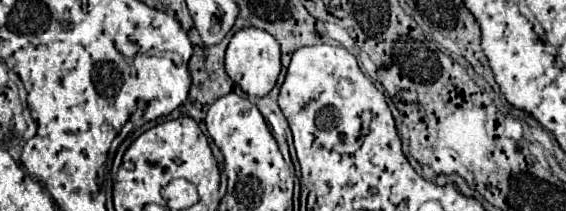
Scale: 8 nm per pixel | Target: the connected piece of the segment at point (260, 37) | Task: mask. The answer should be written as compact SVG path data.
M242 28L238 30L226 48L226 74L248 94L248 96L266 96L280 74L280 46L274 36L260 28Z

